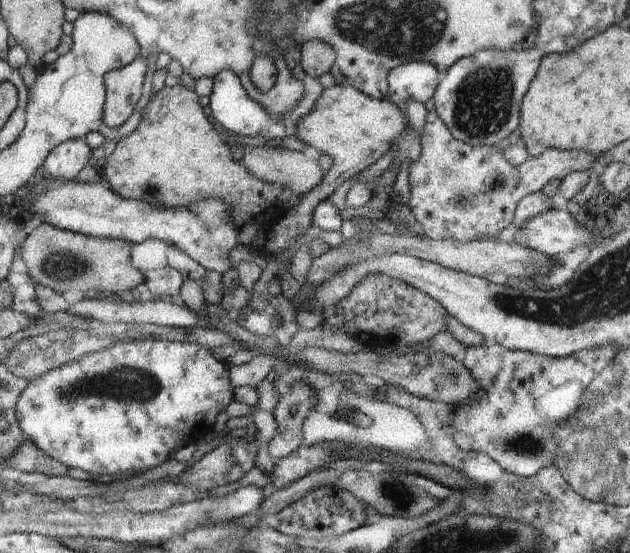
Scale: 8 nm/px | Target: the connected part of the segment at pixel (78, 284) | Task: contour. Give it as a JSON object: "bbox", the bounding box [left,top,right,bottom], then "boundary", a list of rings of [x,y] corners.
{"bbox":[19,223,144,295],"boundary":[[[42,223],[26,237],[19,253],[28,268],[27,275],[31,280],[61,295],[68,290],[106,290],[116,295],[120,290],[135,292],[136,286],[143,282],[144,273],[130,265],[132,246],[128,241],[97,239]]]}

